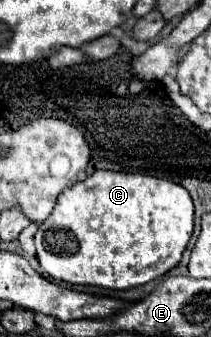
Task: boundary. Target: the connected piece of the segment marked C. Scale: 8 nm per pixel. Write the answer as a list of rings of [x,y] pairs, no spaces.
[[[95,171],[85,181],[65,189],[57,197],[53,213],[35,233],[37,259],[41,269],[57,281],[71,285],[91,285],[103,289],[133,289],[171,271],[193,233],[193,201],[185,187],[141,173]]]

